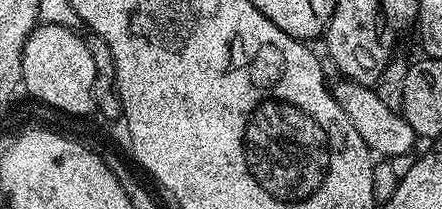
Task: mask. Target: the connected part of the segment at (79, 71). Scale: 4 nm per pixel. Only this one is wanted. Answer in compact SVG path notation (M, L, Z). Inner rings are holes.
M39 24L28 36L24 44L22 57L22 86L31 94L35 103L42 103L52 109L61 110L63 115L86 116L89 110L95 109L94 81L96 80L96 64L92 60L89 41L78 35L77 29L69 26L48 26Z

